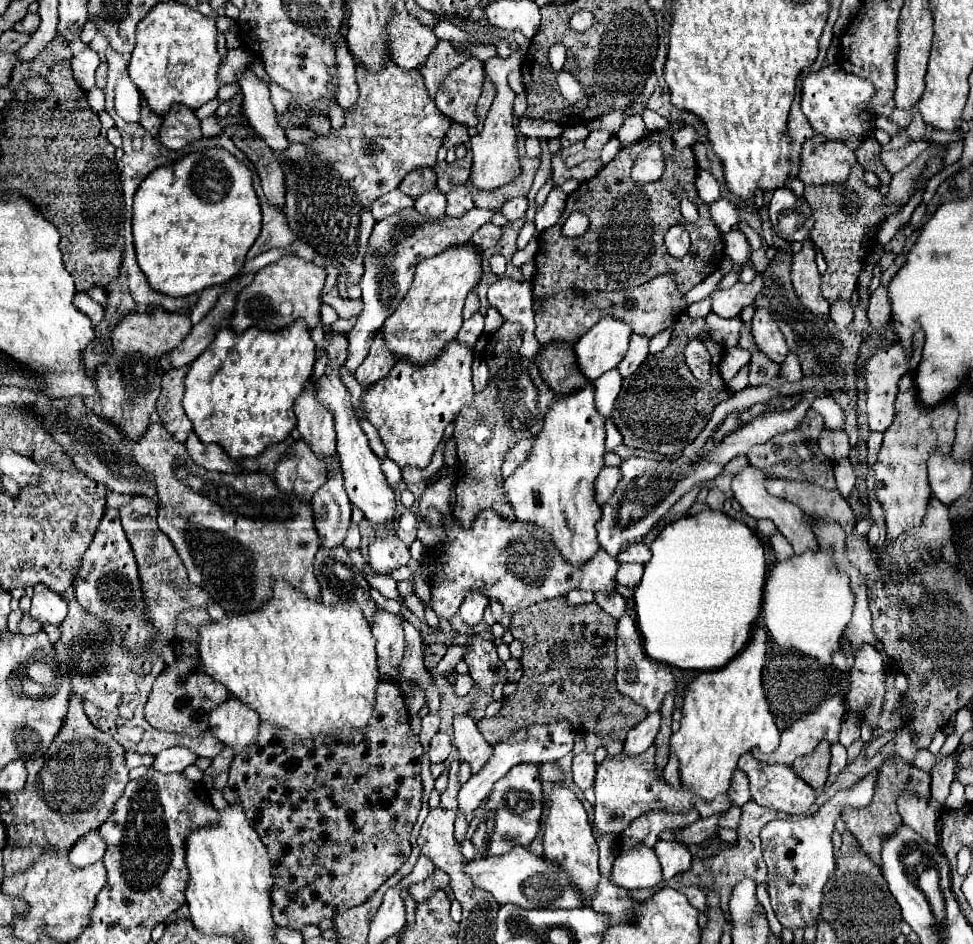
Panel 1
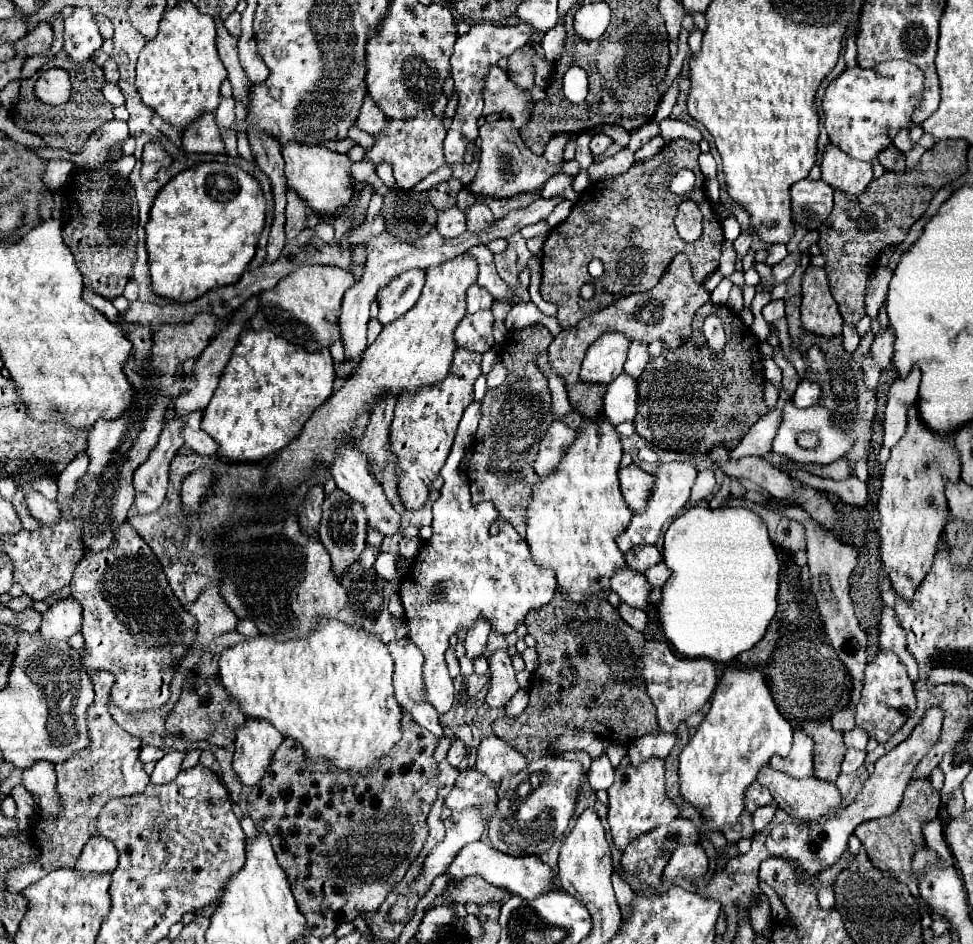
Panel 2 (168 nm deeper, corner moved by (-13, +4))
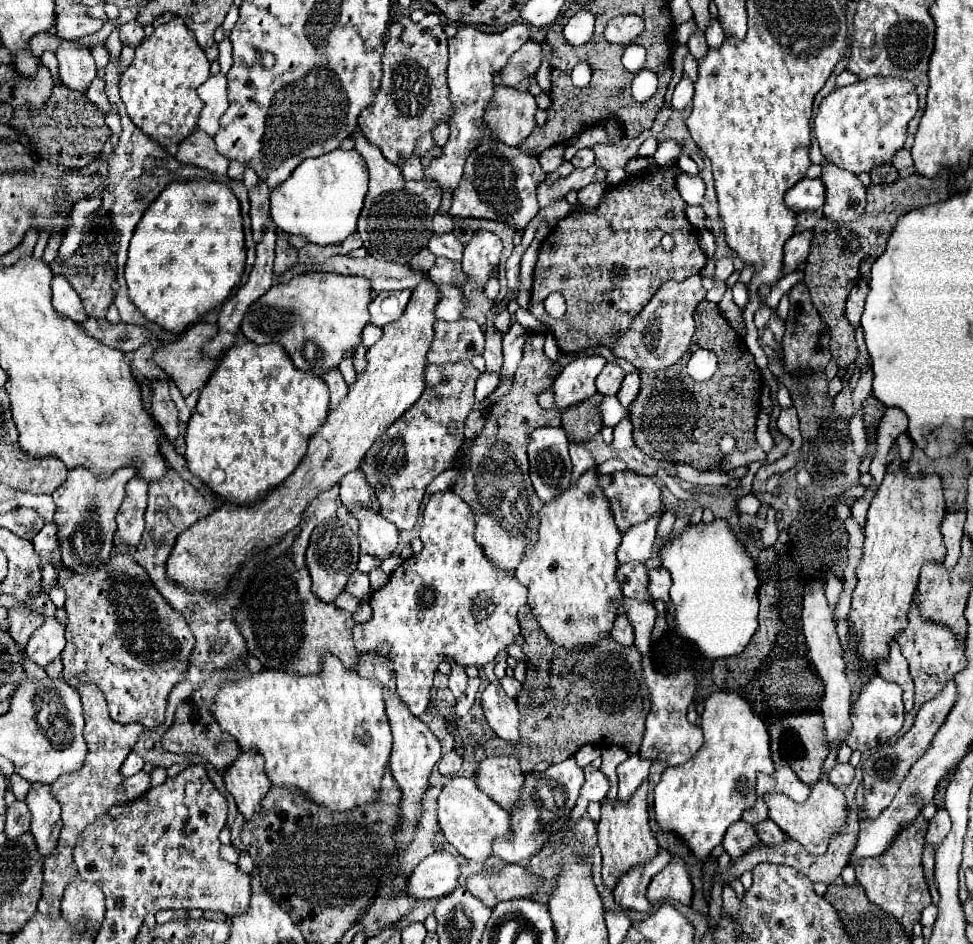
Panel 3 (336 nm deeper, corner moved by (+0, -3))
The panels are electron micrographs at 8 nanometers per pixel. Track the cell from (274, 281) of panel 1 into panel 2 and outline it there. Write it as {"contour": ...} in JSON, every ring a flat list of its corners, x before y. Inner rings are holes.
{"contour":[[300,266,296,272,276,284,276,288,262,292,262,302,256,316,250,320,252,330,272,330,276,336,318,352,342,340,338,330,340,306,344,292,354,286,354,276,344,268,334,266]]}

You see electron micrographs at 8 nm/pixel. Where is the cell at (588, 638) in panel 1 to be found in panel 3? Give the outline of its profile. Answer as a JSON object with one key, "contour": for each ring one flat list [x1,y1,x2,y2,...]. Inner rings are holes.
{"contour":[[529,605,519,609,519,627,525,639,521,649,527,663,527,677,517,697,521,739,507,743,493,737,483,745,485,755,513,755,519,759,521,771,529,773,541,761,553,765,573,757,587,743,601,749,619,745,629,753,637,753,651,707,641,677,639,649,635,645,623,647,613,637,601,637,595,647,567,651,543,633]]}

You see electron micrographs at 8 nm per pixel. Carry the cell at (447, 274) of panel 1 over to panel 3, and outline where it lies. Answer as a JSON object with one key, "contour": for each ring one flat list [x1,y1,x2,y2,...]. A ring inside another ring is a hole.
{"contour":[[431,277,413,289,409,307,397,321,385,325,381,339,367,349,365,371,357,373,357,379,349,385,347,397,337,407,329,409,327,421,315,435,309,437,307,451,289,479,259,499,257,505,237,505,225,501,217,511,193,523,177,537,175,549,167,561,167,575,175,583,193,591,225,591,229,579,237,573,247,555,267,549,285,533,295,529,301,521,301,513,313,497,327,491,339,483,345,473,361,465,375,439,385,433,401,413,413,407,425,391,427,353,435,337,433,325,439,299,441,293]]}

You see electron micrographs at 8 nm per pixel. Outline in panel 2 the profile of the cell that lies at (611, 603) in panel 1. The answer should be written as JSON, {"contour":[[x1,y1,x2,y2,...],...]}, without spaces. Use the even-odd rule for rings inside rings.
{"contour":[[624,602,618,606,618,612,620,612,622,620,628,626,632,626,634,630,640,630,642,632,646,628,646,624,648,624,648,618,646,618,646,614,642,610,636,610,636,608,632,608,632,606,624,604]]}

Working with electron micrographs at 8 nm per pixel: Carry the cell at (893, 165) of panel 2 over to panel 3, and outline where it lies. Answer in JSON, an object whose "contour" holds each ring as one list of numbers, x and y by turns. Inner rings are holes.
{"contour":[[891,163,877,165,875,169,871,169,869,175,871,175,873,183,893,183,893,181,897,181,897,169]]}

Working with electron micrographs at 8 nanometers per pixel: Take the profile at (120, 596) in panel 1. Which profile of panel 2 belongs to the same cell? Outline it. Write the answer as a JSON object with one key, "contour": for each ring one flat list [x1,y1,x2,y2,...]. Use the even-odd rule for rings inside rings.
{"contour":[[128,522,120,524,114,542,106,550,102,550,100,554,92,552,84,554,84,558,78,562,74,570,70,590,72,590,70,596,76,602,80,602,84,610,82,622,82,636,86,640,86,650,82,658,84,668,98,670,102,668,116,676,112,702,126,712,156,710,164,706,170,698,170,682,178,670,174,666,178,666,186,658,188,650,194,644,196,618,184,610,184,606,170,590,162,564,158,562,150,546,146,546,146,542,132,530]]}

